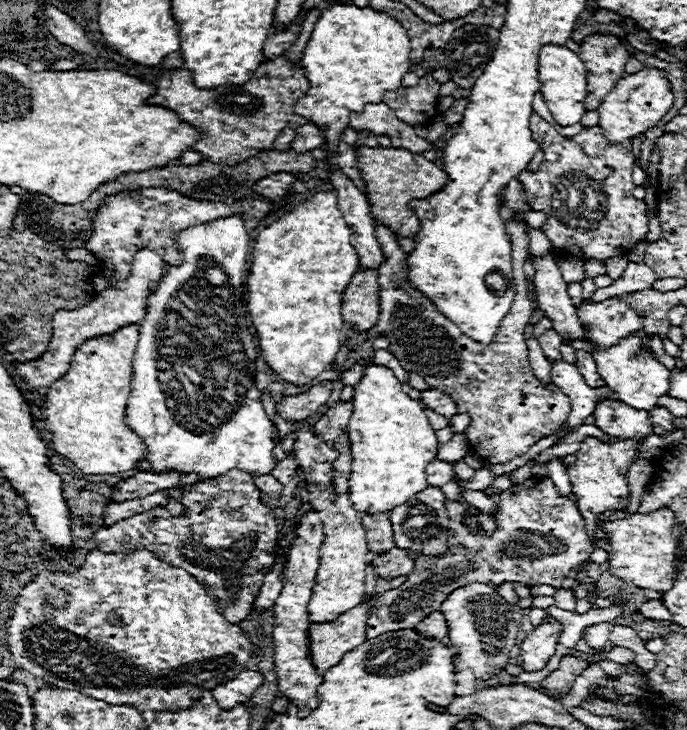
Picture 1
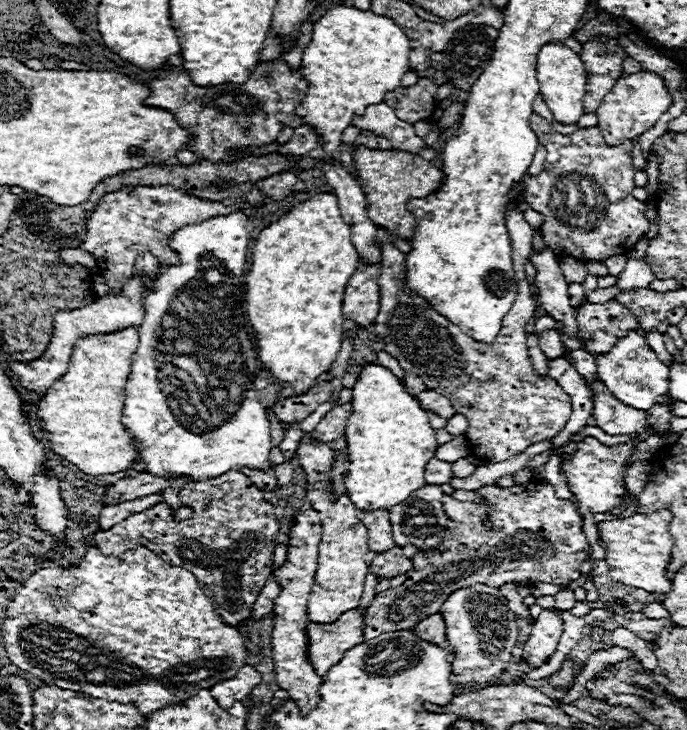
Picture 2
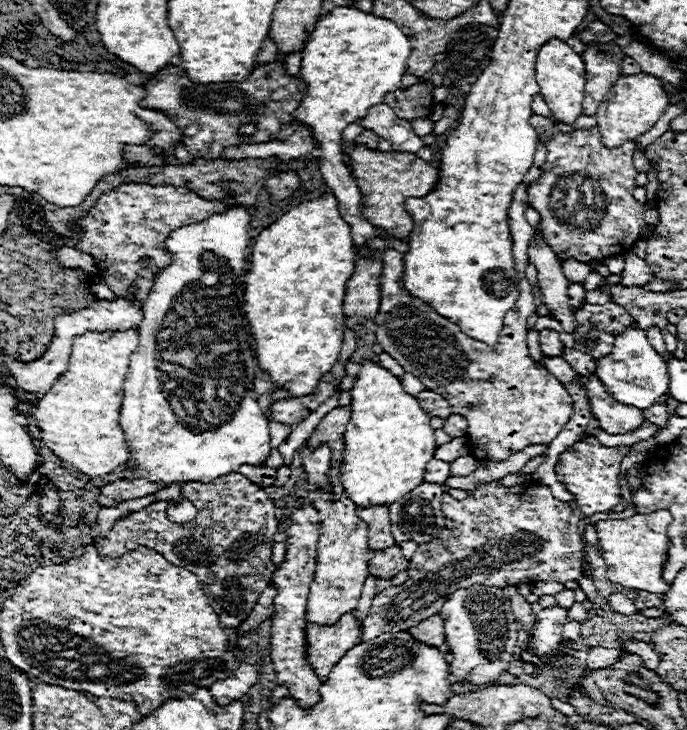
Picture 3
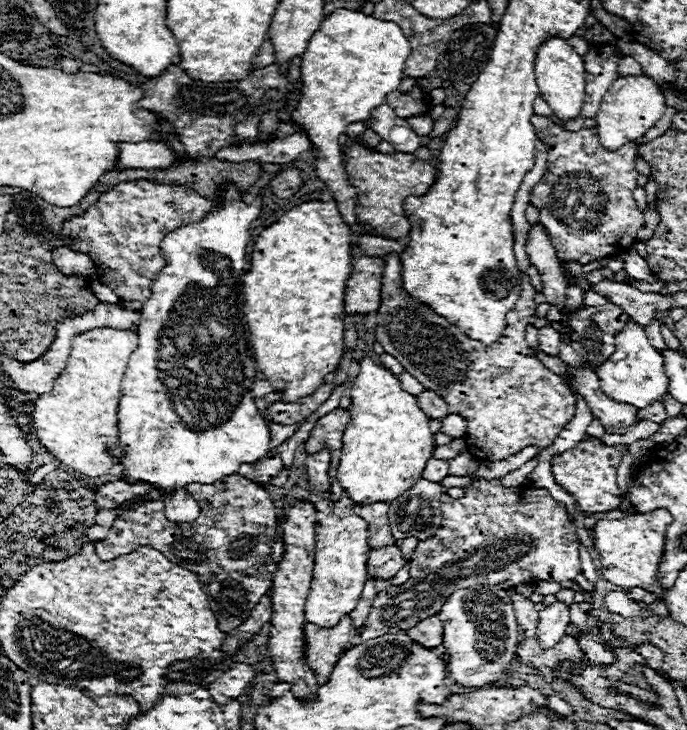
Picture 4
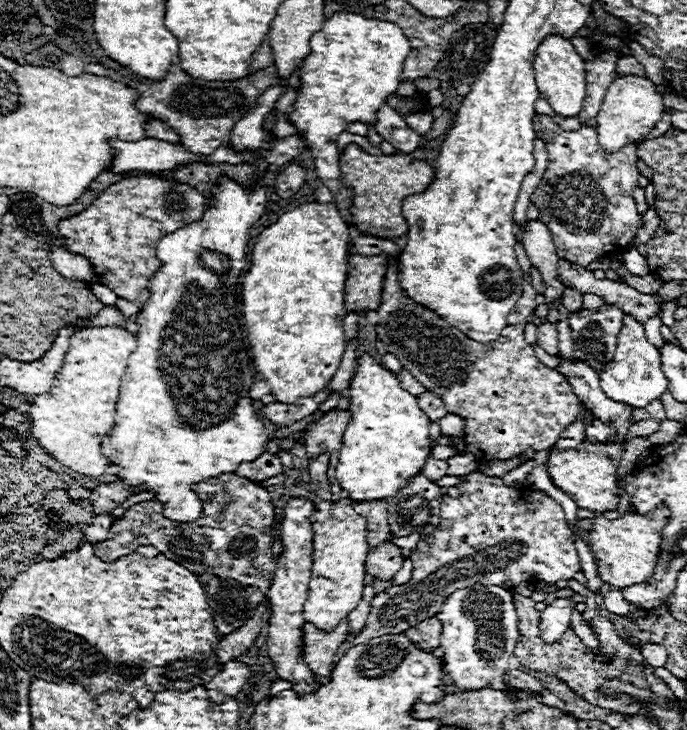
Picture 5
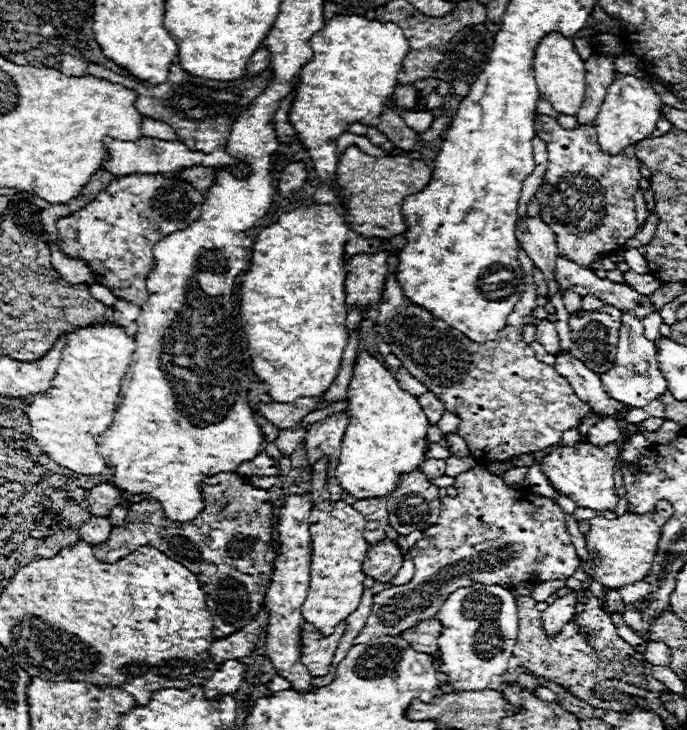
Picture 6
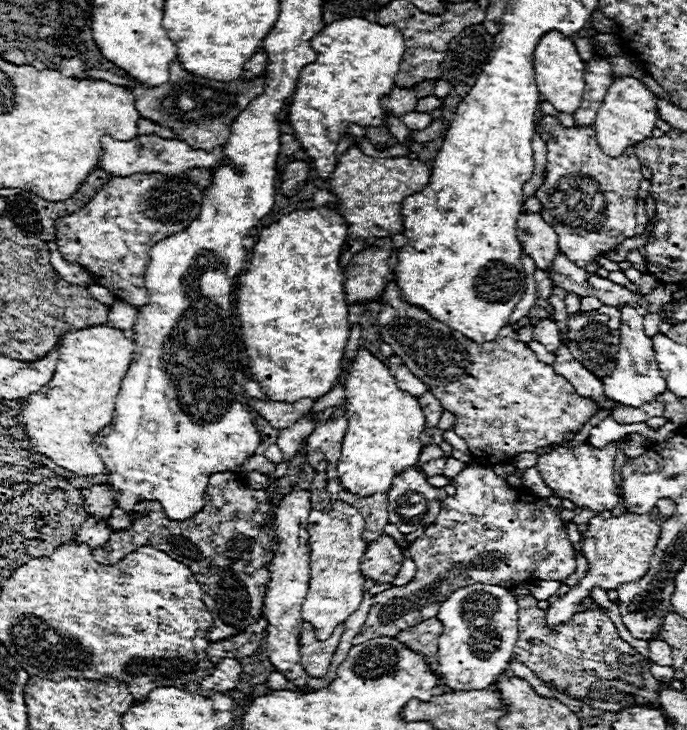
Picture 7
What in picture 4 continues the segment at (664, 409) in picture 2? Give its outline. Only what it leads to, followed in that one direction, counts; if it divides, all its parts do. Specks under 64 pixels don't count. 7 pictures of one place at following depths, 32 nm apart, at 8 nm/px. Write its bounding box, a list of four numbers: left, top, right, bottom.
[638,400,668,424]

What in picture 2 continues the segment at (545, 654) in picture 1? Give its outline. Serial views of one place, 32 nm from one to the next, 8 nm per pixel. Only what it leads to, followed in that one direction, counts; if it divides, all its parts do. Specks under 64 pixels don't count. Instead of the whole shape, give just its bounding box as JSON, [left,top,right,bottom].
[524,608,564,668]

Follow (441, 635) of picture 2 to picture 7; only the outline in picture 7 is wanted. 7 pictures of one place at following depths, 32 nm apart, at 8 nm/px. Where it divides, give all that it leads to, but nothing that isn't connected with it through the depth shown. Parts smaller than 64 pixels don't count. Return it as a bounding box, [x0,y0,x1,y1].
[394,618,442,658]

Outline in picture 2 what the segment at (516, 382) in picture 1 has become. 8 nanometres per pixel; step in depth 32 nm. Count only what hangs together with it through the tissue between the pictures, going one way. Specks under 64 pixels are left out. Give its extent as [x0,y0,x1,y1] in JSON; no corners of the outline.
[376,206,572,462]

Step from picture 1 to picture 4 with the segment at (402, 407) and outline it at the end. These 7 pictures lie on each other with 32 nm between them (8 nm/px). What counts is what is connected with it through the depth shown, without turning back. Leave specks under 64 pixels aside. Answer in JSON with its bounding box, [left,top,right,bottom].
[336,356,436,504]

